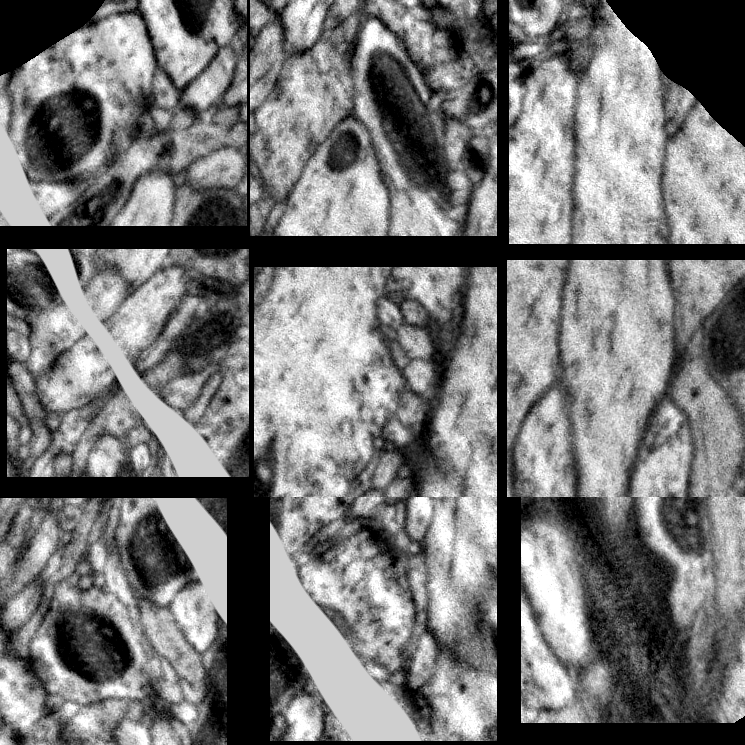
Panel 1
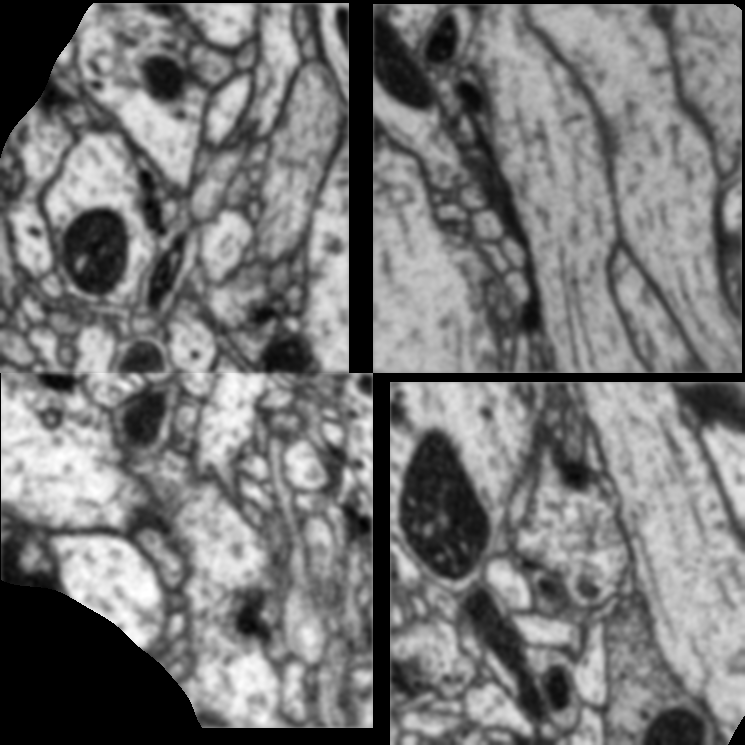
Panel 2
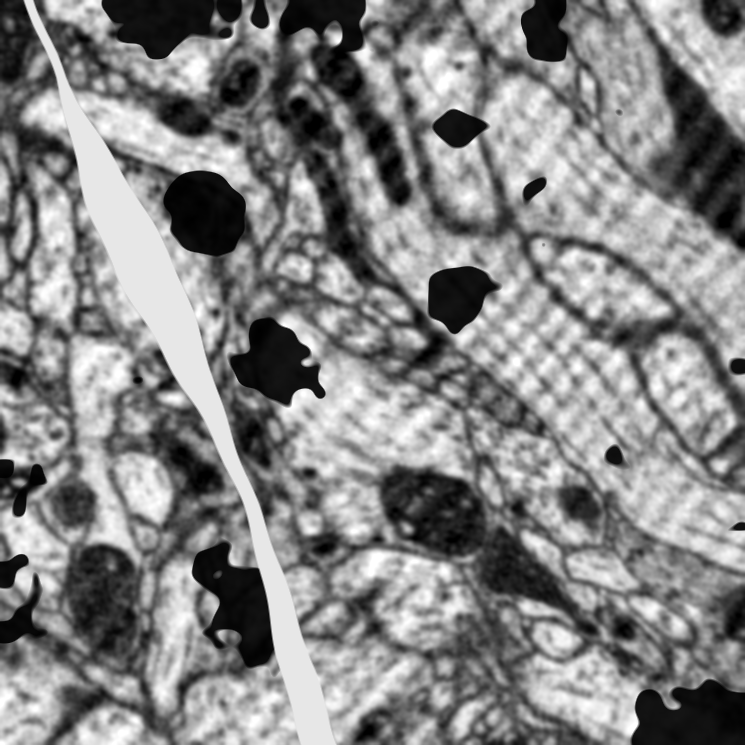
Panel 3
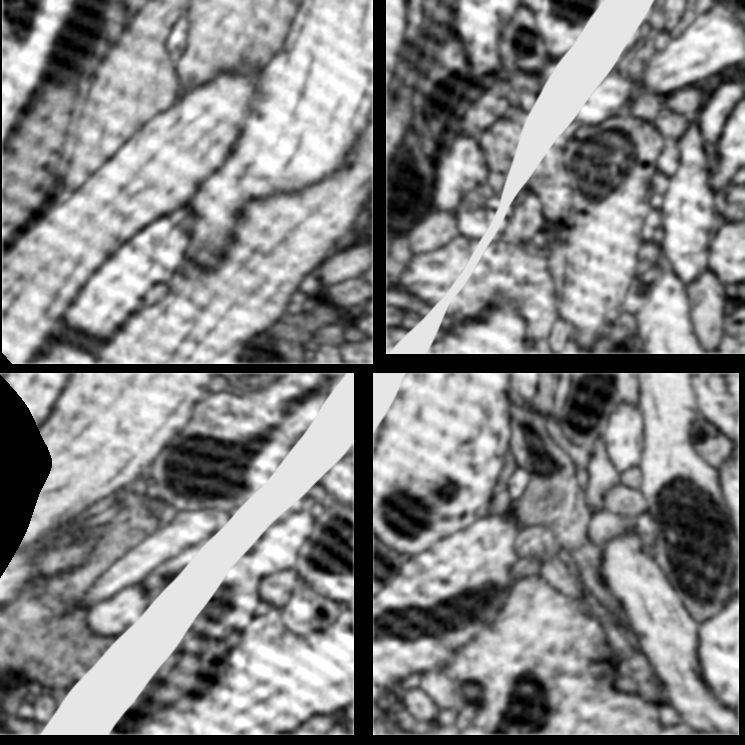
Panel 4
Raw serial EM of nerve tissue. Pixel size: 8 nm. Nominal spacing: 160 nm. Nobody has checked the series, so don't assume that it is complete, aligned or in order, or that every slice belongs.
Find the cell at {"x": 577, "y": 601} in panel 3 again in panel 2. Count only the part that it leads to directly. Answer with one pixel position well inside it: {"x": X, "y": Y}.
{"x": 541, "y": 659}

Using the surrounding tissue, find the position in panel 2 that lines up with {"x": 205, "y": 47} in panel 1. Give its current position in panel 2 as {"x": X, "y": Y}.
{"x": 193, "y": 107}

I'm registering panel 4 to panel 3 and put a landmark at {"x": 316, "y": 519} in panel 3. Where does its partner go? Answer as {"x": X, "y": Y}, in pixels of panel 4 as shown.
{"x": 510, "y": 482}

